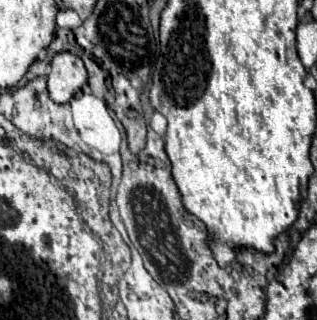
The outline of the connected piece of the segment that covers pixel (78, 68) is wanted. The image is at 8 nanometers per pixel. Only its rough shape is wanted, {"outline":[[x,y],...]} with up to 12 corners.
{"outline":[[56,54],[48,74],[50,98],[66,104],[86,84],[84,62]]}

